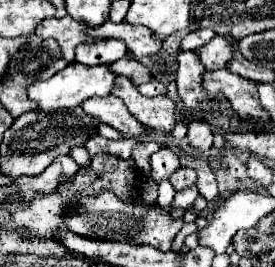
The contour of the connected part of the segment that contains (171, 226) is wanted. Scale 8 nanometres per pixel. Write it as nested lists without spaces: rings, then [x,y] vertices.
[[[190,187],[190,189],[184,189],[180,193],[174,195],[174,203],[168,207],[168,209],[160,209],[160,207],[154,207],[154,209],[146,209],[140,205],[140,201],[134,201],[132,205],[126,205],[124,201],[118,201],[114,193],[98,193],[98,197],[86,197],[84,205],[78,207],[74,211],[74,215],[66,217],[68,219],[68,227],[72,233],[76,235],[82,235],[82,237],[92,237],[96,235],[96,239],[112,239],[112,241],[134,241],[134,243],[146,243],[146,245],[152,245],[154,249],[160,249],[160,251],[170,251],[172,247],[172,241],[176,237],[176,233],[182,229],[184,221],[172,221],[170,219],[170,211],[174,207],[180,207],[180,209],[188,209],[192,207],[194,199],[198,197],[198,191],[196,187]]]

